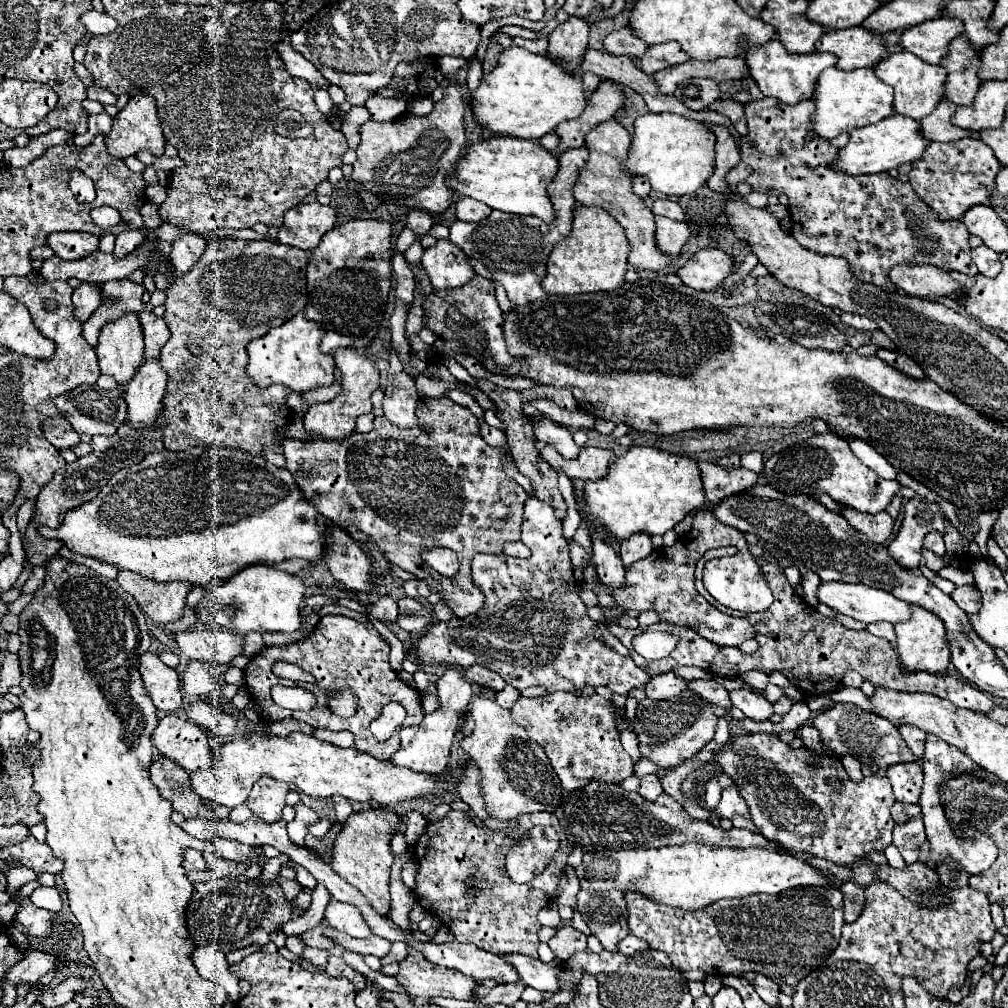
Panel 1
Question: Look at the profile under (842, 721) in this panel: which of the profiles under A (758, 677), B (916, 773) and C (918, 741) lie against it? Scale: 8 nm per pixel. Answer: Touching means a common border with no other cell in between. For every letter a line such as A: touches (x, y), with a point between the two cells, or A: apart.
A: apart
B: touches (902, 763)
C: touches (906, 744)

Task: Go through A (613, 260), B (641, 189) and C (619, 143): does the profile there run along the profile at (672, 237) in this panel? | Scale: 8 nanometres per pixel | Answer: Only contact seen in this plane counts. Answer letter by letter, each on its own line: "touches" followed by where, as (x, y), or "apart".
A: apart
B: apart
C: touches (656, 240)

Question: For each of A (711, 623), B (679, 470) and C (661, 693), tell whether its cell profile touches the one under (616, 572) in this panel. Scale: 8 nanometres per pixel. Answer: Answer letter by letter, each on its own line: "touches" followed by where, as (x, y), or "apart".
A: touches (625, 582)
B: touches (602, 536)
C: apart

